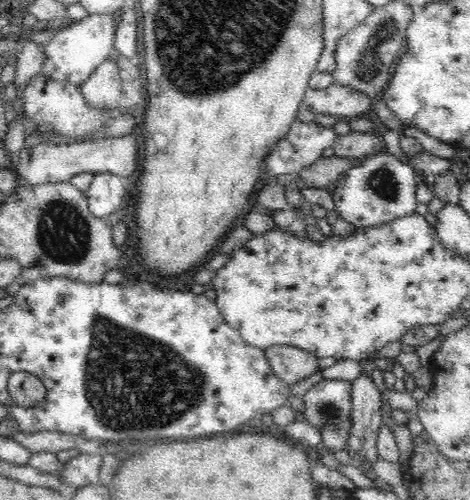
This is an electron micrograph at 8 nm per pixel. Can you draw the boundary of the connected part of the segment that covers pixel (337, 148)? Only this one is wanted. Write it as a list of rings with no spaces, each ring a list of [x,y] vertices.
[[[350,131],[345,135],[339,135],[332,147],[338,157],[356,159],[385,151],[385,143],[381,136],[372,132]]]

